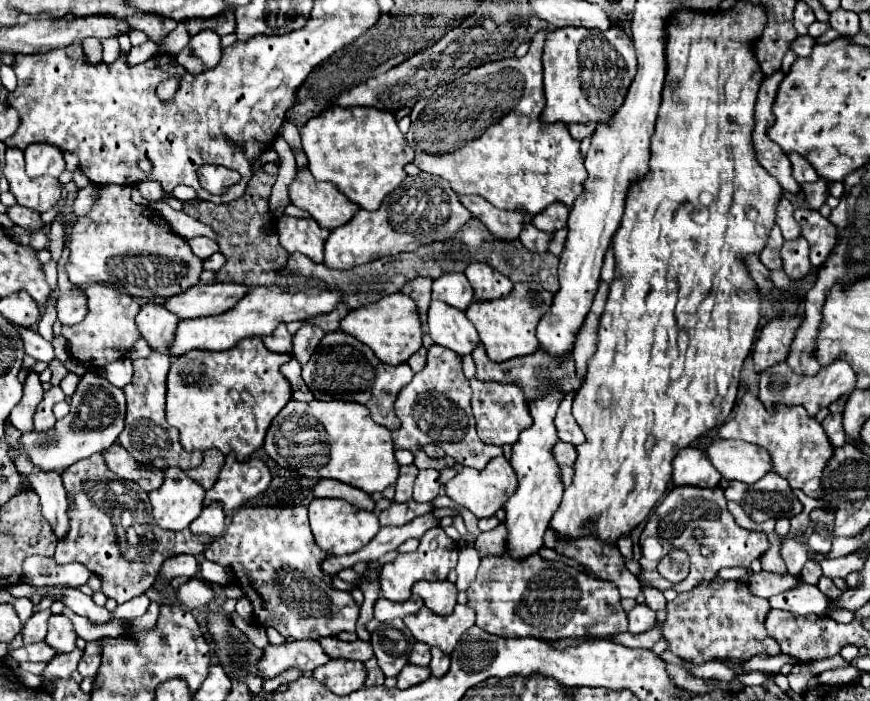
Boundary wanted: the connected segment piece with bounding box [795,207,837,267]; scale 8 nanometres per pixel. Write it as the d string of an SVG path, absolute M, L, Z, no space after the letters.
M803 207L795 211L795 219L801 225L801 235L809 241L811 265L821 267L837 243L835 225L829 219L825 219L819 211Z

